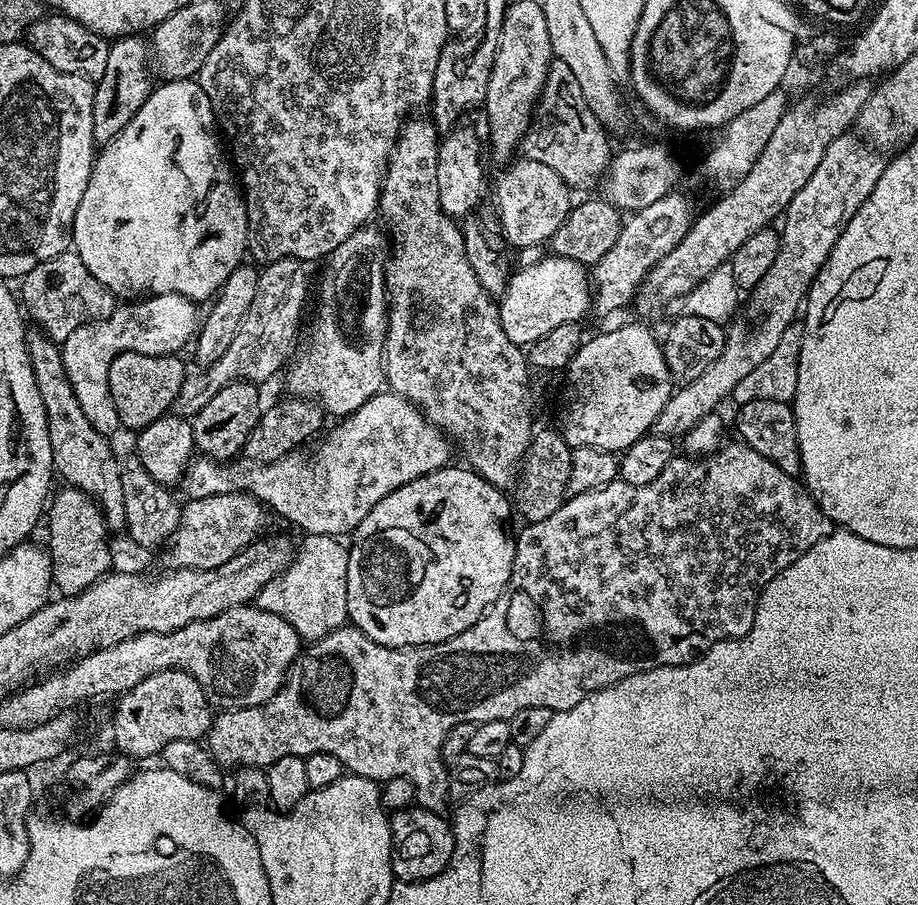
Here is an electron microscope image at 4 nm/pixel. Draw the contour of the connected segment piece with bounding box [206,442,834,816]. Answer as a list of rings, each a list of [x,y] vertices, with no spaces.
[[[742,442],[735,443],[721,443],[715,452],[699,458],[677,455],[668,463],[666,470],[662,470],[662,474],[658,474],[658,478],[650,482],[650,486],[613,482],[586,494],[568,496],[563,506],[550,514],[550,518],[542,518],[542,522],[533,524],[525,523],[520,537],[517,535],[514,540],[516,553],[508,585],[478,623],[454,638],[443,640],[440,644],[426,644],[423,648],[387,648],[371,640],[359,628],[343,626],[320,640],[311,641],[293,662],[284,684],[272,700],[249,708],[224,710],[213,719],[206,737],[208,751],[224,770],[243,767],[267,769],[268,765],[278,762],[278,758],[305,757],[319,752],[334,754],[334,758],[338,758],[338,762],[342,762],[345,769],[354,776],[377,782],[403,776],[410,778],[410,782],[414,782],[416,787],[416,804],[444,816],[450,807],[450,801],[448,777],[442,774],[442,768],[440,772],[440,751],[442,742],[454,726],[478,725],[491,720],[508,721],[511,716],[518,714],[518,710],[526,710],[526,706],[546,706],[552,713],[570,710],[570,706],[578,706],[578,702],[582,702],[582,698],[590,693],[622,682],[634,674],[642,674],[655,668],[676,668],[680,664],[690,664],[718,642],[742,638],[750,630],[750,626],[754,626],[760,591],[779,572],[786,570],[786,566],[798,562],[798,558],[802,558],[802,554],[806,554],[806,550],[810,550],[814,542],[832,533],[832,520],[822,514],[808,489],[797,477],[786,474],[786,470],[778,470],[778,466],[774,466],[770,458],[762,458],[758,450],[750,450],[750,446]]]

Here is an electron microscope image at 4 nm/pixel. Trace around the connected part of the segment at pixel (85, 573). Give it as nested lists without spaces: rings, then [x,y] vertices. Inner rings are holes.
[[[64,486],[61,489],[57,496],[55,493],[51,497],[46,508],[46,551],[52,560],[52,583],[55,591],[60,596],[76,596],[113,571],[112,552],[108,549],[110,529],[104,522],[102,510],[91,496],[77,488]]]

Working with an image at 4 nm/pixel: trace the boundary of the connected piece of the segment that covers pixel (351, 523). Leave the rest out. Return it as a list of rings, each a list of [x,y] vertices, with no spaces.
[[[391,390],[377,392],[357,412],[341,419],[337,424],[340,425],[312,453],[297,450],[280,460],[252,462],[249,465],[240,464],[241,462],[217,462],[207,458],[193,459],[182,481],[185,497],[197,500],[231,492],[246,492],[255,496],[271,511],[273,508],[294,527],[301,528],[301,533],[344,538],[355,532],[362,518],[366,518],[366,514],[370,514],[370,510],[378,506],[386,494],[398,490],[398,486],[414,478],[437,472],[449,463],[450,444],[444,433],[431,424],[410,401]]]

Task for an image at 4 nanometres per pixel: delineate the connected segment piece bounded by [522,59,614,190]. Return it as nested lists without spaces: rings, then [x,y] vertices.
[[[553,59],[540,100],[532,113],[532,125],[522,141],[523,159],[550,166],[550,170],[554,170],[568,183],[569,189],[588,188],[603,177],[608,170],[608,163],[612,161],[614,148],[608,145],[607,135],[609,133],[604,125],[582,99],[582,90],[570,66]]]

